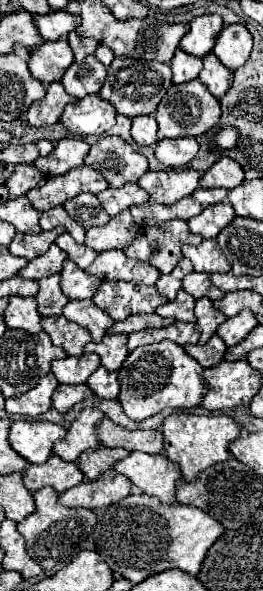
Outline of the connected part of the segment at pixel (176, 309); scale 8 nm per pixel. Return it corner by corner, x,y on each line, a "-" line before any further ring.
180,290
178,296
176,296
176,300
160,306
160,308
156,310
156,314
160,314
160,316
170,316
170,318
182,320
182,322
196,322
194,302
196,302
196,300
194,300
190,294
186,294
184,290

